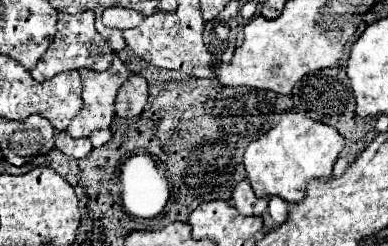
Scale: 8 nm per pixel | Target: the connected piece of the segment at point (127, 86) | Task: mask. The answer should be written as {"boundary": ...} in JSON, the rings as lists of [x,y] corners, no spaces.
{"boundary":[[[139,74],[131,76],[117,94],[115,100],[115,112],[119,118],[135,118],[143,112],[147,104],[147,80]]]}

